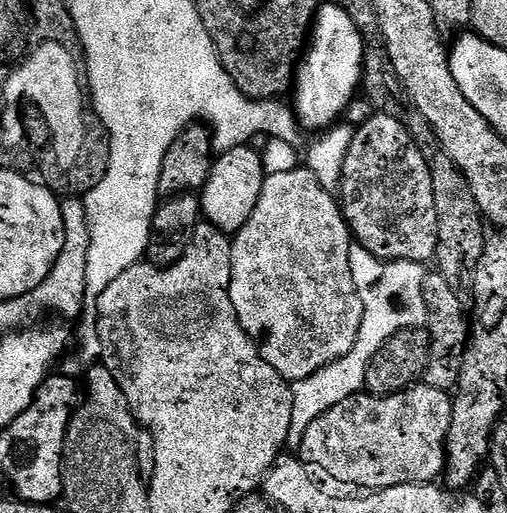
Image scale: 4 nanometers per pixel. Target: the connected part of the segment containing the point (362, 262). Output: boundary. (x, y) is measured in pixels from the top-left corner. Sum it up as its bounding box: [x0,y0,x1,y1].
[290,244,429,444]

